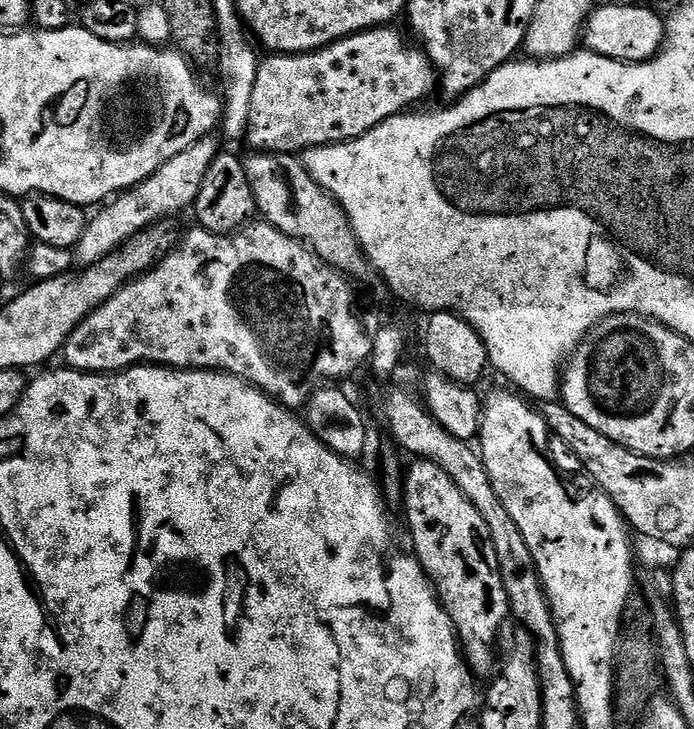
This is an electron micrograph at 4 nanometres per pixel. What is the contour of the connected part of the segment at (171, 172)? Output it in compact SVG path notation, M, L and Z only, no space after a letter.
M205 138L194 146L182 150L182 154L166 162L154 175L149 176L141 184L121 191L115 199L105 203L99 209L101 212L89 219L82 238L76 243L74 255L80 266L98 264L104 256L123 247L133 235L145 231L156 221L175 217L178 214L175 212L180 212L183 208L191 209L196 203L196 195L202 186L202 178L214 155L212 142L211 139Z

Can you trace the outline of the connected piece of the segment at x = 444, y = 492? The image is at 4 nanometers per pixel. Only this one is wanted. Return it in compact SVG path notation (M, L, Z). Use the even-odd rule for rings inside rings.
M416 458L413 461L413 464L406 468L406 479L402 484L402 505L404 504L405 510L408 511L408 528L412 531L411 551L424 567L424 573L428 575L428 580L440 597L440 605L456 627L456 635L466 653L468 667L477 677L484 676L492 667L497 667L492 643L495 642L500 627L510 620L509 601L503 579L500 577L496 547L491 541L490 529L486 526L484 517L455 484L454 478L450 478L450 474L433 460Z

